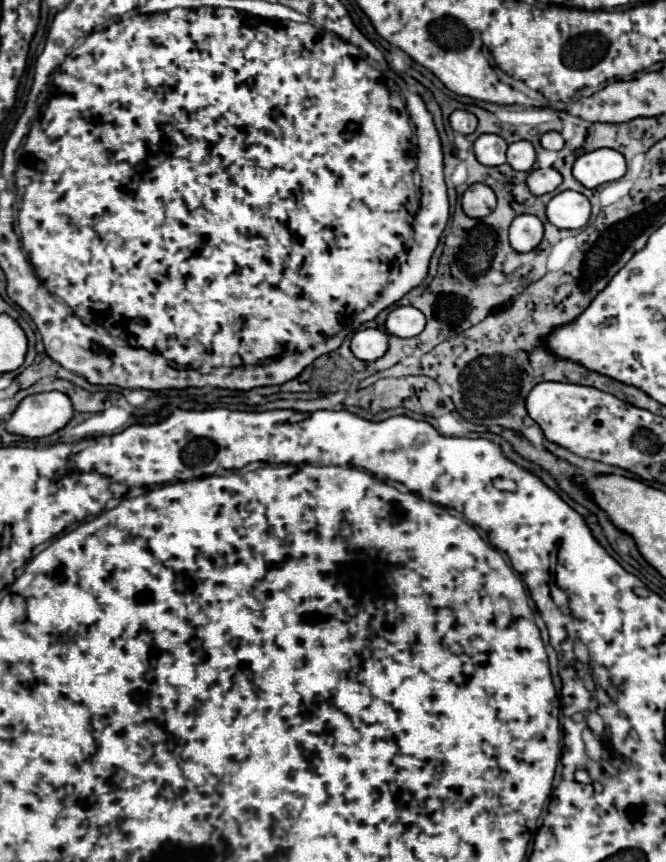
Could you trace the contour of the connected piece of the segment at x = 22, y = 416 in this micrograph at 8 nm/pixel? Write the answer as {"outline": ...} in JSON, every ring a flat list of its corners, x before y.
{"outline":[[48,391,26,397,12,417,6,431,22,437,46,437,60,431,74,415,70,399,60,391]]}

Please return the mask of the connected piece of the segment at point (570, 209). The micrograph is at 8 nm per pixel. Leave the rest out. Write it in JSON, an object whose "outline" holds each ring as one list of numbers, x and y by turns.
{"outline":[[562,191,548,203,546,215,560,229,582,229,590,219,590,201,578,191]]}

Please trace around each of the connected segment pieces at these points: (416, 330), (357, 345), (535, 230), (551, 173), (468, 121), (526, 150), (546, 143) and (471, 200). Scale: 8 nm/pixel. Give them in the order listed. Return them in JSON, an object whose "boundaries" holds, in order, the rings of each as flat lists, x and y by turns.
{"boundaries":[[[412,305,396,307,386,319,386,331,396,337,404,337,404,339,420,335,424,327,426,327,424,313]],[[362,329,352,337,352,353,362,361,376,361,388,351,388,335,380,329]],[[518,215,510,225,510,245,518,253,528,253,542,241,542,233,542,221,536,215]],[[548,167,548,169,534,169,526,181,528,189,534,193,534,195,544,195,544,193,552,193,558,185,562,183,562,175,554,169,554,167]],[[454,111,452,115,450,115,450,125,452,125,452,129,454,131,458,131,458,133,462,133,462,135,468,135,468,133,472,133,474,129,476,129,476,123,478,123,478,119,476,119,476,115,472,115,470,111]],[[516,141,508,147,508,163,516,171,530,171,536,161,536,151,530,141]],[[548,131,542,135,542,147,550,151,560,151,560,147,564,147,564,137,558,131]],[[474,183,462,197,462,209,468,217,482,219,496,207,494,191,484,183]]]}

